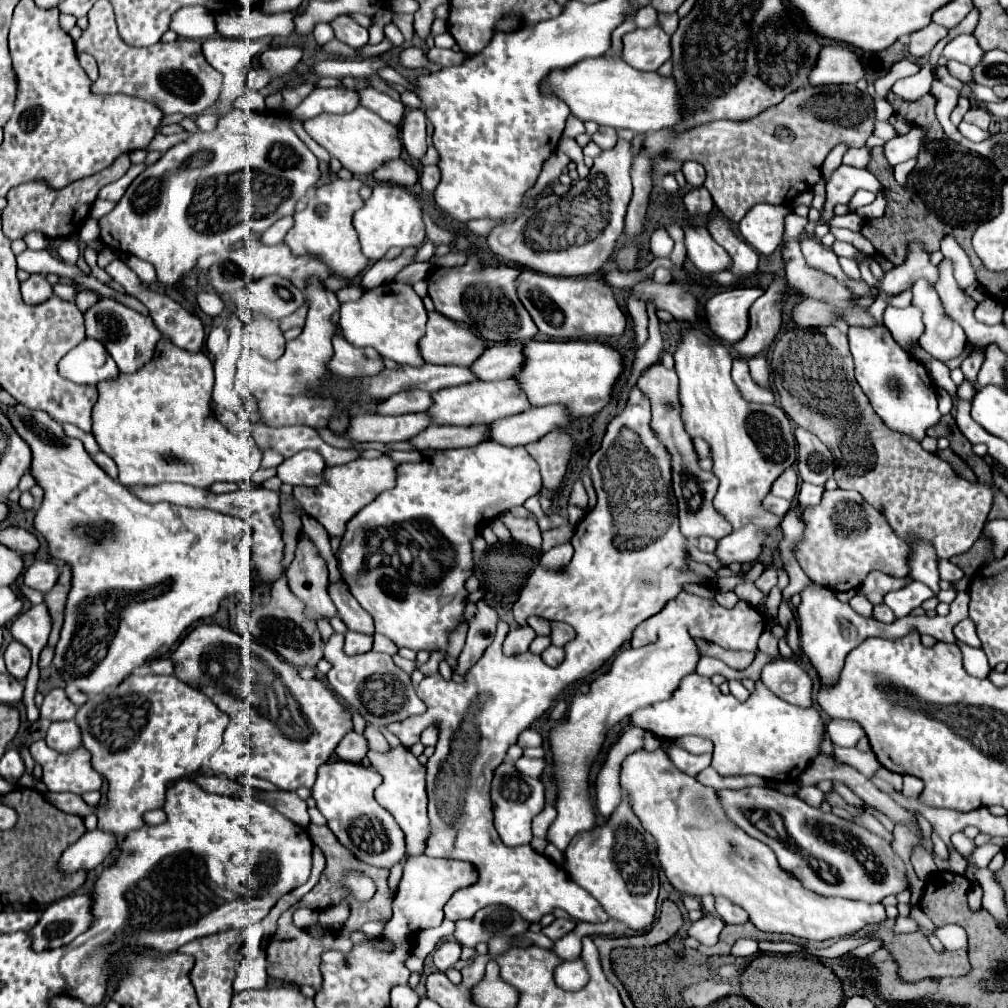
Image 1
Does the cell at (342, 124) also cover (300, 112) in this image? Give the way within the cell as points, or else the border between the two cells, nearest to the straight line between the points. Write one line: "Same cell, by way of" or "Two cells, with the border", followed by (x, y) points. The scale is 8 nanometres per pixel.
Two cells, with the border (304, 122), (307, 119), (316, 117), (320, 114), (347, 114), (353, 111), (353, 109), (356, 109), (358, 106), (360, 106)

